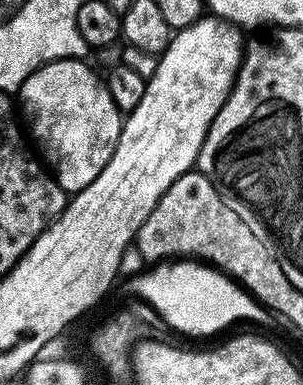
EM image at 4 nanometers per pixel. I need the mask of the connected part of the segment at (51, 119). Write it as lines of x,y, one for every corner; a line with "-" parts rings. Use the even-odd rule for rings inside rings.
57,59
23,81
19,98
24,126
57,184
67,193
87,189
111,161
121,136
123,113
111,101
104,78
81,59

